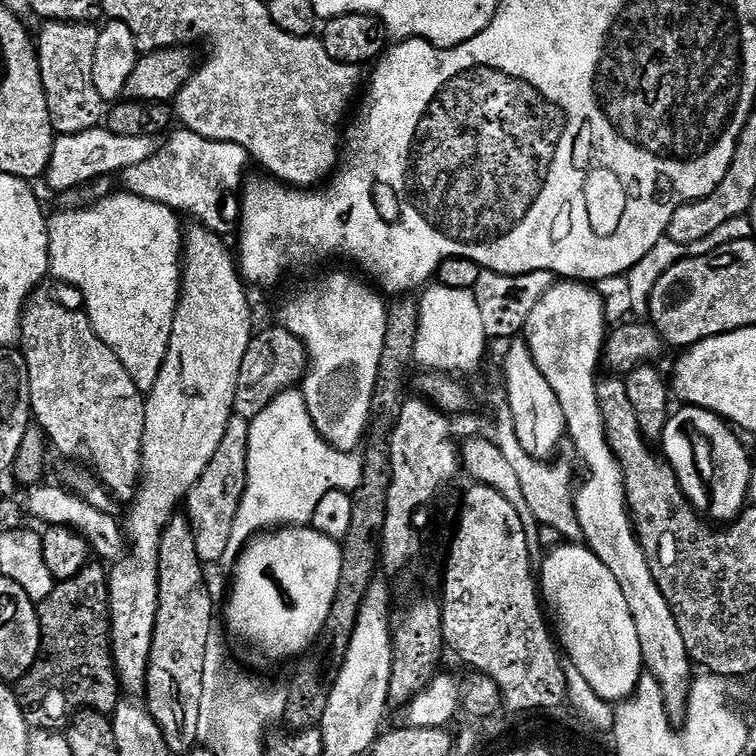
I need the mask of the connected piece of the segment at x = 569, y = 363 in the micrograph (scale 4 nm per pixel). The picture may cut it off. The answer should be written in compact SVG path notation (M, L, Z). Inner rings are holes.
M556 282L546 294L542 295L541 301L530 312L522 336L530 354L534 354L534 362L538 370L546 374L546 382L550 382L550 390L558 394L558 402L564 407L567 439L570 444L572 440L581 462L584 463L585 470L588 471L588 477L581 484L579 481L575 489L576 512L578 522L584 530L584 540L587 547L592 549L592 553L604 563L606 570L610 570L610 574L618 578L618 586L622 586L622 594L626 594L626 602L630 606L630 612L634 614L634 626L638 626L638 642L642 646L645 669L660 683L667 715L674 718L676 715L679 717L687 709L688 694L692 691L694 679L694 665L691 657L688 656L686 638L682 638L682 630L678 630L678 622L654 578L652 567L648 565L648 559L640 545L640 538L632 526L632 517L628 514L624 475L615 454L610 450L608 436L604 433L605 413L600 412L602 399L596 393L598 387L596 367L601 367L606 339L604 328L606 328L606 321L603 302L597 291L582 282Z

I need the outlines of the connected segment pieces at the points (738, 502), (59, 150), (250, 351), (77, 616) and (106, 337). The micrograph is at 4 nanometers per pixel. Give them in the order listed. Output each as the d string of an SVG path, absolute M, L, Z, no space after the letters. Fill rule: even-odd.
M673 411L670 420L673 426L674 423L676 426L674 428L673 426L671 427L671 430L667 433L666 440L669 440L672 444L676 444L677 450L682 452L684 456L679 456L672 448L668 448L665 452L662 452L662 456L663 459L672 465L677 476L683 478L682 483L685 489L687 489L686 495L689 502L691 502L693 508L697 510L705 510L704 508L708 508L709 514L707 513L707 515L711 517L713 521L731 522L735 520L746 507L746 501L749 499L748 487L750 486L750 478L754 475L752 460L748 457L748 452L744 449L743 442L735 436L737 433L728 426L724 426L721 432L716 428L710 429L708 432L709 445L704 440L692 441L691 438L688 437L687 430L684 429L690 424L689 418L684 413L675 413L675 411ZM695 456L702 464L710 463L712 456L716 459L716 481L712 484L712 497L708 497L707 486L700 484L699 478L696 477L700 472L700 468L696 465Z
M107 126L91 128L73 136L60 136L52 145L52 157L48 163L46 181L56 192L68 192L79 184L85 186L93 182L111 177L111 172L122 174L130 166L138 166L138 162L146 162L161 146L159 139L155 140L148 134L127 136L124 132L111 132Z
M273 326L273 328L264 328L261 332L259 329L253 335L250 346L246 350L246 356L240 360L239 365L240 377L236 387L236 404L234 408L240 414L255 414L261 412L278 393L295 389L301 383L306 371L306 353L295 336L279 326Z
M88 566L73 580L57 583L50 595L39 605L38 615L42 658L36 659L34 667L44 668L44 676L40 676L40 672L30 672L32 676L25 674L28 680L21 678L24 684L28 684L28 696L32 696L32 700L40 700L40 704L48 708L48 716L56 716L60 721L69 715L68 708L105 714L114 713L122 699L122 693L120 693L122 681L116 671L116 661L112 659L112 641L104 644L104 632L112 634L106 572L100 568Z
M109 194L103 198L97 199L95 201L96 205L93 208L80 208L77 212L60 212L56 217L51 217L48 220L48 266L51 272L51 275L54 277L57 276L58 279L61 280L64 284L73 284L74 287L77 288L78 291L84 295L84 304L83 307L86 309L88 313L88 320L92 324L92 329L96 331L96 337L101 340L105 346L111 350L117 358L122 362L122 366L127 372L130 374L130 378L134 381L134 383L138 386L138 390L142 394L146 394L150 389L154 386L154 382L158 378L158 370L162 366L162 362L166 358L166 346L170 342L170 330L174 326L174 314L176 313L176 307L178 306L178 302L180 301L180 282L182 279L182 228L180 232L180 220L181 217L177 215L177 213L173 212L172 209L167 208L165 204L159 204L158 202L150 202L149 200L144 200L140 196L134 196L131 194L123 194L124 196L116 196L117 194Z

